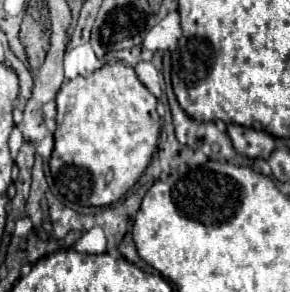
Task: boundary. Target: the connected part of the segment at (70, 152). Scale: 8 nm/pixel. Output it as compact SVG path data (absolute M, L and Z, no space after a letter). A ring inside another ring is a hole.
M104 64L90 76L78 76L62 84L58 96L58 126L54 132L54 150L50 174L60 194L80 206L110 206L118 202L148 168L160 136L160 116L156 112L156 96L138 80L132 66Z

